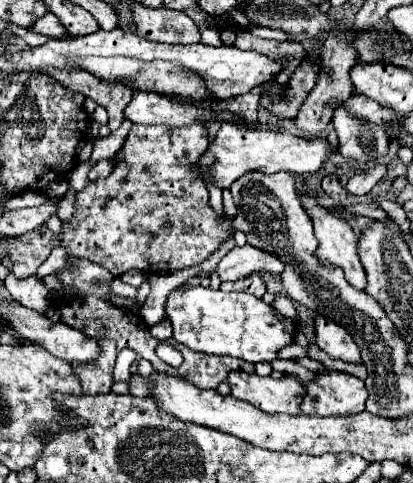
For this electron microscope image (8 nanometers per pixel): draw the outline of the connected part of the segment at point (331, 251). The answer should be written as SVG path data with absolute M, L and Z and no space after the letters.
M299 193L299 197L303 199L303 207L307 211L307 215L311 217L313 221L313 227L315 227L315 237L319 239L319 249L317 249L317 257L323 265L337 265L345 271L345 279L355 287L355 289L365 289L367 287L367 277L365 277L365 269L361 265L361 259L357 255L357 235L353 233L351 225L339 215L339 213L333 213L329 209L325 209L323 205L317 203L315 195L311 193Z

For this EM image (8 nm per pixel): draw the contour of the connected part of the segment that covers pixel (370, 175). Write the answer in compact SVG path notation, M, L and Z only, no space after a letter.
M375 165L373 169L351 175L347 179L345 189L353 195L367 195L375 187L375 183L379 183L383 177L385 177L385 165Z

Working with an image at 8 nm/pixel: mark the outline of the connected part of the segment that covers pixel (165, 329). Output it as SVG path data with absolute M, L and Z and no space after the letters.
M163 319L163 321L159 321L157 325L153 325L151 329L151 335L155 337L155 339L169 339L171 335L173 335L173 331L171 331L171 323L169 323L169 319Z

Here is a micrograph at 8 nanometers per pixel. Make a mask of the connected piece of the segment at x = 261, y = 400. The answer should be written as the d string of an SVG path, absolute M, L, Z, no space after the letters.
M231 371L229 385L235 399L247 401L265 413L301 415L299 407L303 403L305 387L293 375L273 379L249 375L245 371Z

